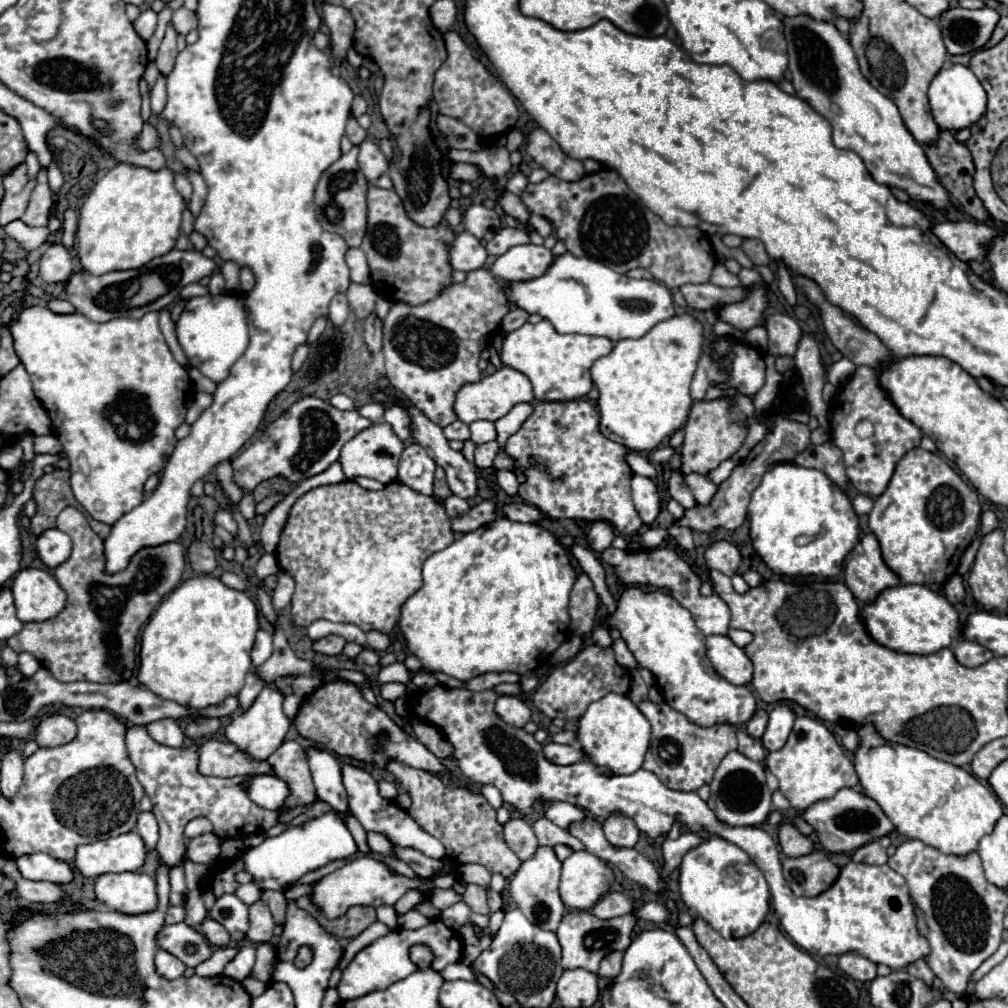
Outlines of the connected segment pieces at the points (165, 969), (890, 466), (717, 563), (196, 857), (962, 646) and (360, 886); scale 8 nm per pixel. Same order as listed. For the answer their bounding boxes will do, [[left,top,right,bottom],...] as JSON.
[[156,950,186,980],[832,366,922,498],[706,540,742,576],[186,832,222,864],[954,640,994,668],[314,856,458,918]]

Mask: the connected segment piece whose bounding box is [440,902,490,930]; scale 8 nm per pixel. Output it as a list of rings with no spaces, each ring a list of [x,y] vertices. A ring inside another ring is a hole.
[[[458,902],[458,904],[440,912],[440,920],[452,930],[458,930],[464,924],[478,924],[480,928],[486,928],[488,918],[490,918],[488,914],[474,914],[464,902]]]

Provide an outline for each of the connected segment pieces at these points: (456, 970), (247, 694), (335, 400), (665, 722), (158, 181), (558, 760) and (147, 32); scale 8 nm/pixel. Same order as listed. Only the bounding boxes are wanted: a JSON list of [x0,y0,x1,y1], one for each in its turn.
[[440,962,476,982],[238,670,266,710],[330,394,356,410],[638,700,736,792],[78,162,184,274],[544,742,586,764],[134,8,156,42]]

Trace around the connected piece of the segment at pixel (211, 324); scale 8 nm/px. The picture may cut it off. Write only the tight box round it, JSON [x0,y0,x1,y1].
[176,292,248,384]

